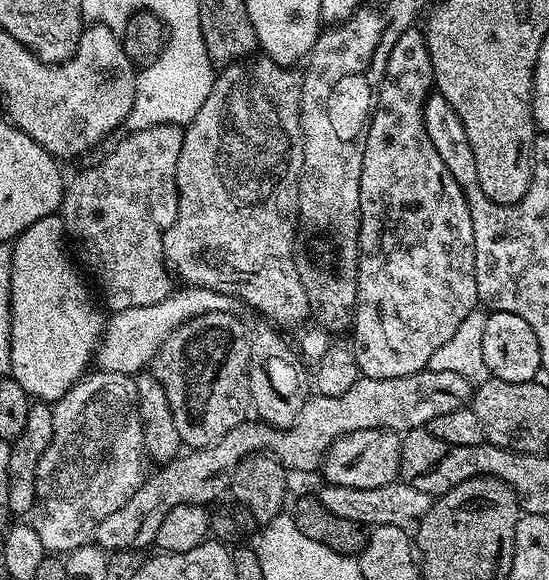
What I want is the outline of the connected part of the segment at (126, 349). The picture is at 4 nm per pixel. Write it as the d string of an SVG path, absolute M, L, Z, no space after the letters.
M201 285L180 288L177 288L172 296L158 303L150 303L150 307L115 310L111 314L112 317L107 318L104 336L100 338L100 344L96 347L95 364L106 373L135 375L151 366L162 343L166 343L169 335L178 327L182 327L182 323L207 313L235 314L237 312L238 302L229 293L204 289Z

